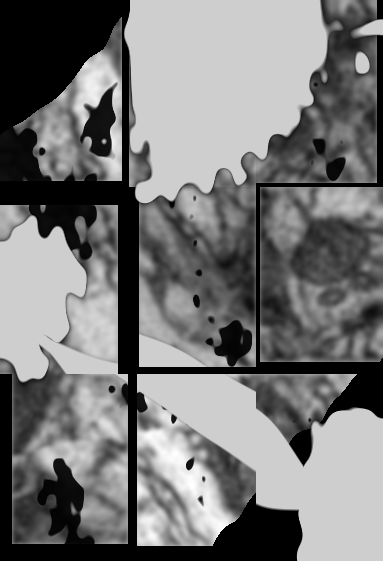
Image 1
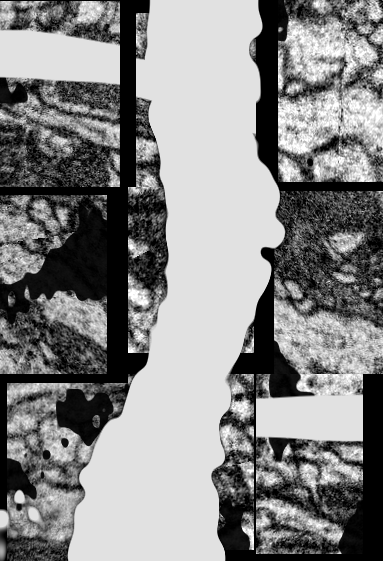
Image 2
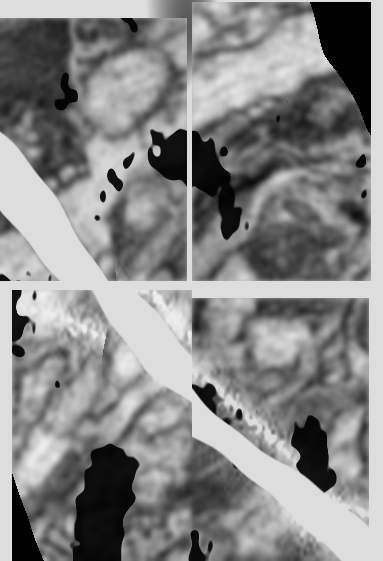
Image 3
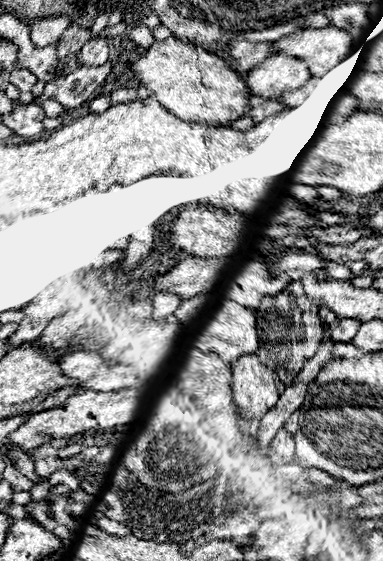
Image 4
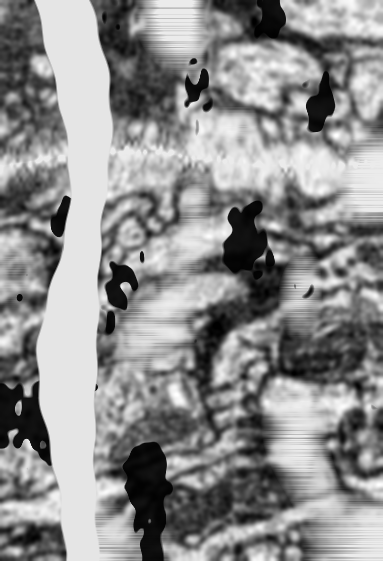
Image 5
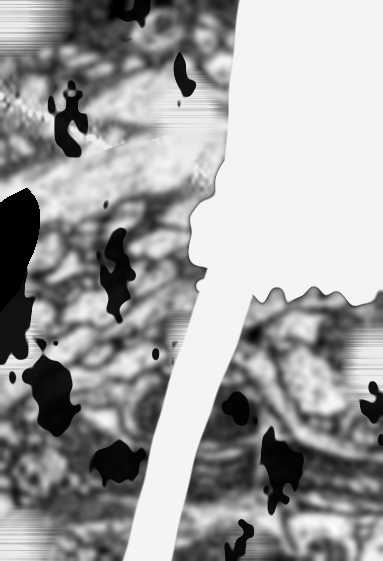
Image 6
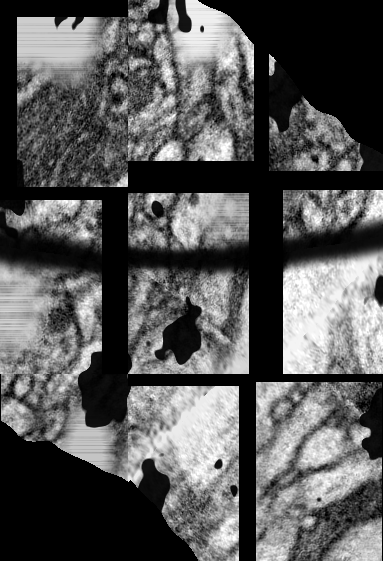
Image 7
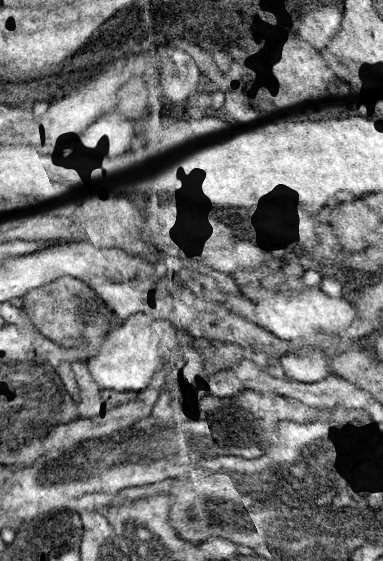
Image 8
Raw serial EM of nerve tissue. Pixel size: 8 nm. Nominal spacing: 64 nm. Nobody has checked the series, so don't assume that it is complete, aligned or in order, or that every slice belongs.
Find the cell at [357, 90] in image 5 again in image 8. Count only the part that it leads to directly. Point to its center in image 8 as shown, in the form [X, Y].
[65, 119]

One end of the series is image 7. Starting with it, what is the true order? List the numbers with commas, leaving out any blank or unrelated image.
7, 8, 6, 4, 3, 1, 2, 5

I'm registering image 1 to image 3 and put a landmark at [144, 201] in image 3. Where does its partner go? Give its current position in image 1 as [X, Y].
[188, 306]

